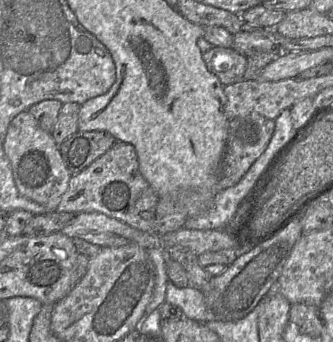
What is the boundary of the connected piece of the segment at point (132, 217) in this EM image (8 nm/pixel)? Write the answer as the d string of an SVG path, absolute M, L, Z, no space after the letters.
M115 141L89 166L71 174L66 191L60 197L56 211L100 212L144 232L154 231L154 216L159 196L143 177L135 148L130 143Z

